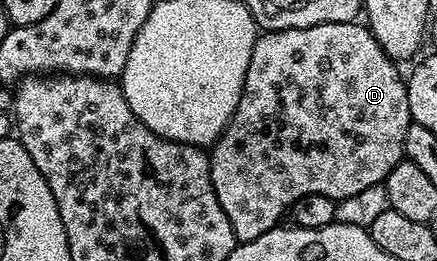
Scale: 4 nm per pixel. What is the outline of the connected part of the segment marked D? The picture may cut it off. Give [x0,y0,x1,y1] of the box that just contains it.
[210,21,413,243]

